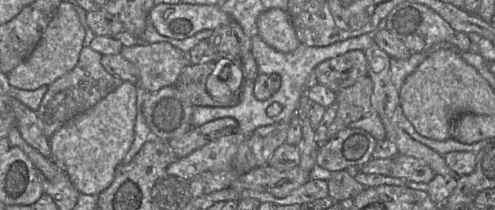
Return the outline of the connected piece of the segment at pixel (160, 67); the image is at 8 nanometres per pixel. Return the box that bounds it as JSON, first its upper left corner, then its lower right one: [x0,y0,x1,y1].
[120,42,189,93]

